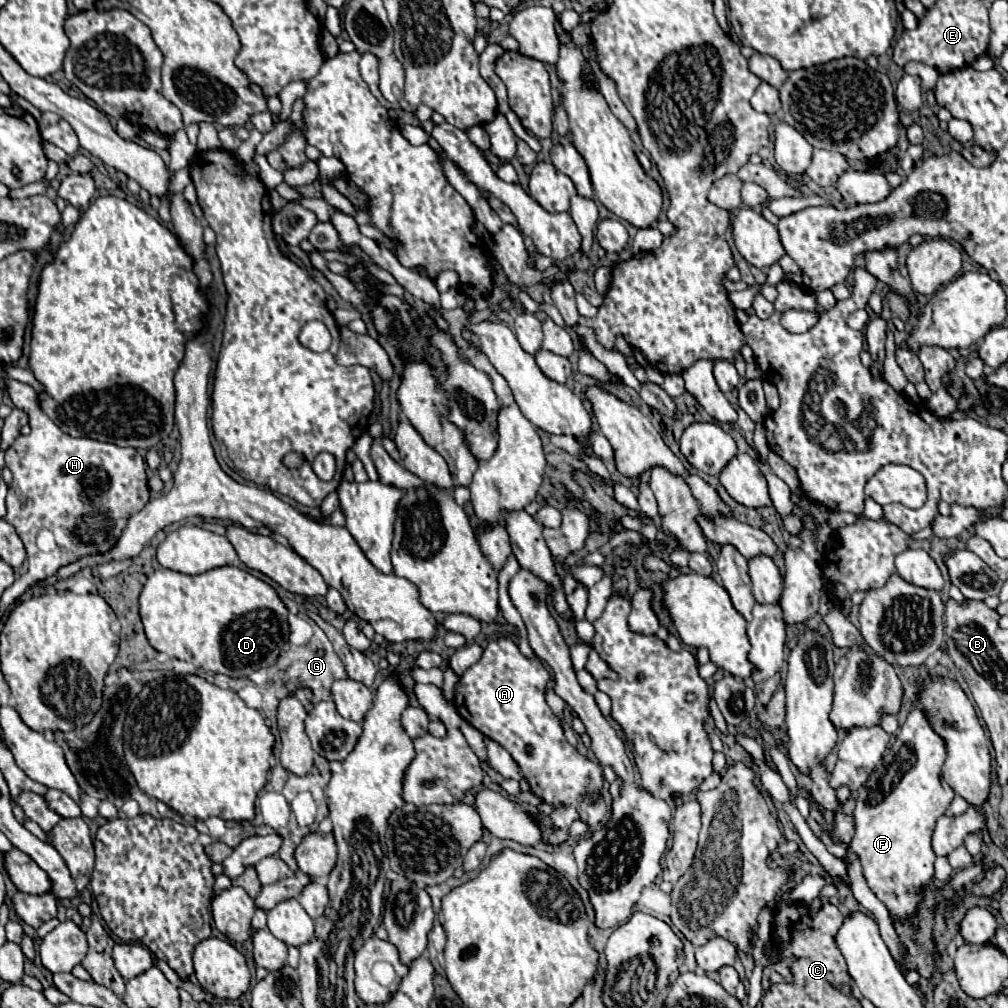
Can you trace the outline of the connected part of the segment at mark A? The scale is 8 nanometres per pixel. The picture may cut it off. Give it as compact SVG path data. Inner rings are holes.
M501 637L497 641L489 641L483 657L459 677L453 703L465 721L511 753L531 791L543 803L553 807L551 821L555 829L545 843L561 845L569 839L569 827L575 821L595 827L609 815L609 811L585 801L591 789L603 787L603 767L567 743L557 717L545 703L547 681L549 671L539 659L525 657L511 639Z

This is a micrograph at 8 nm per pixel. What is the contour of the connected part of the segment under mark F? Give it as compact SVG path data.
M913 709L891 749L883 755L881 767L855 793L855 837L847 843L847 853L853 853L861 861L869 889L889 909L895 923L911 925L911 917L923 901L923 889L935 875L931 835L937 817L945 813L955 795L941 779L945 757L943 739L931 731L923 711Z

